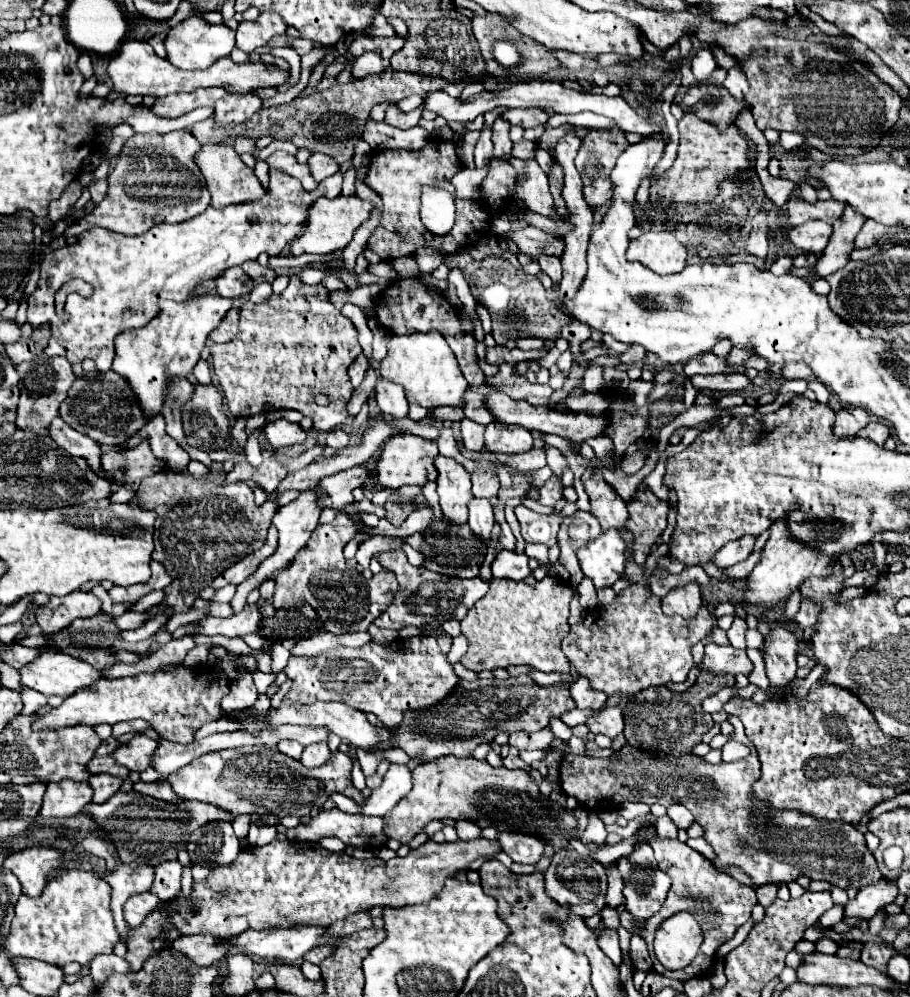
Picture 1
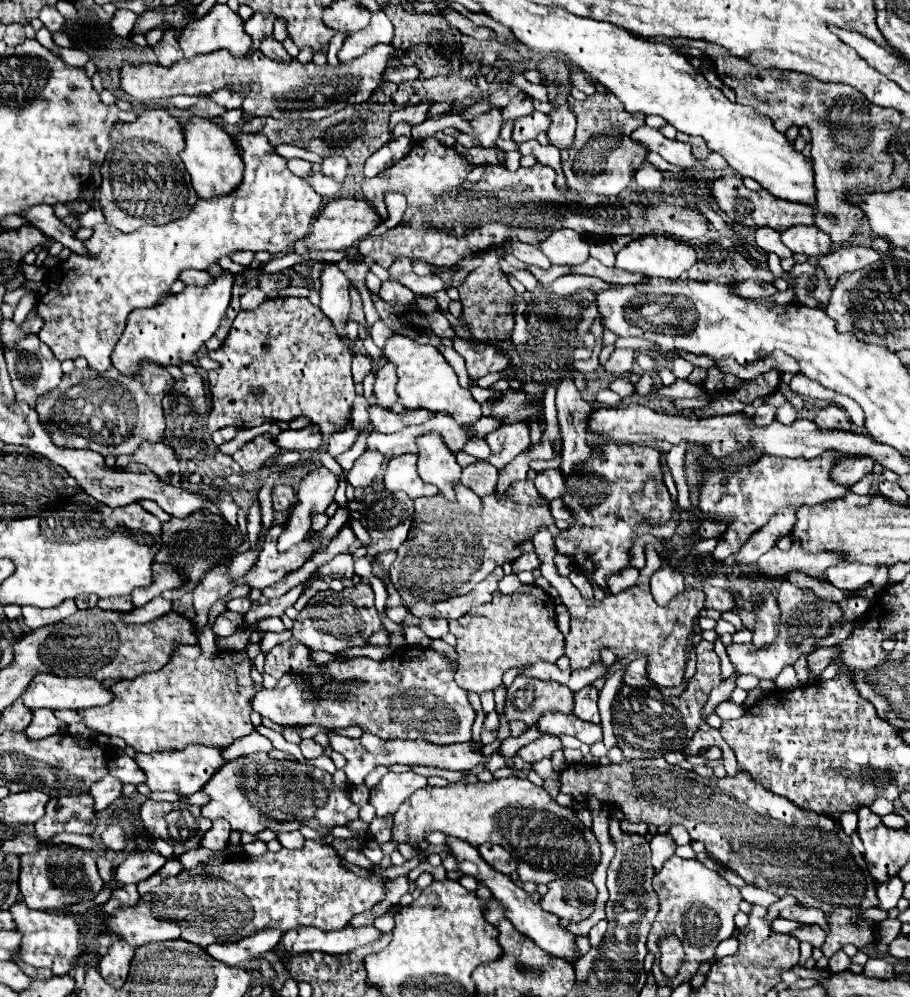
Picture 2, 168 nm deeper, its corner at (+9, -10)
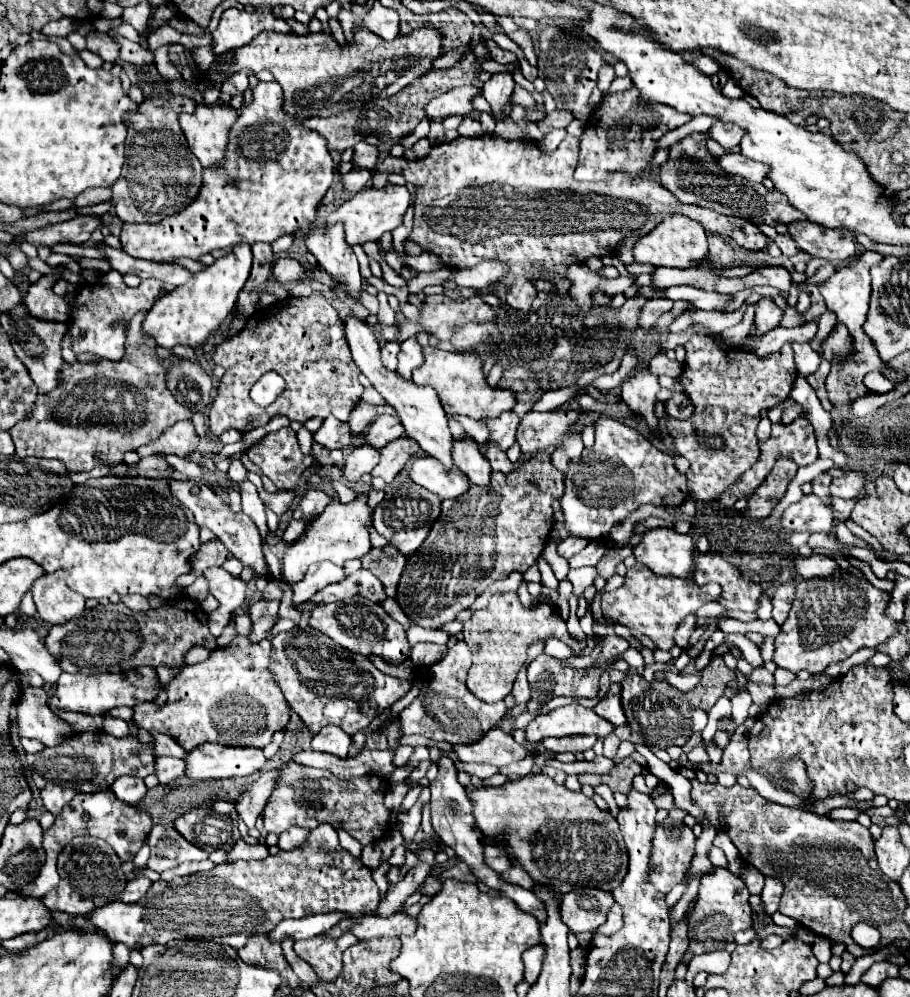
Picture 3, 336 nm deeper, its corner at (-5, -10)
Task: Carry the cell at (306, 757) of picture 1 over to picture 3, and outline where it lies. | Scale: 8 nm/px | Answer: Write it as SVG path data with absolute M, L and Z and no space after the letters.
M328 726L328 728L322 728L312 738L312 750L328 752L328 754L334 754L338 758L346 758L350 742L352 742L352 738L346 732L340 732L340 728Z

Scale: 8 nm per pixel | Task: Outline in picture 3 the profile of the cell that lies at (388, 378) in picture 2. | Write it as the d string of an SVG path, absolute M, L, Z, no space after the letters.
M408 338L402 342L400 346L400 354L398 354L398 374L404 378L404 380L412 380L412 370L416 366L420 366L424 360L422 356L422 348L418 346L416 338Z

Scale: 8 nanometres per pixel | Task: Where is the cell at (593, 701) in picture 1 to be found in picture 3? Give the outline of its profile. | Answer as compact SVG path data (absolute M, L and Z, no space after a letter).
M612 684L608 694L594 706L594 712L602 718L606 718L608 722L612 722L614 726L622 726L626 724L626 716L622 712L622 704L620 704L620 684Z

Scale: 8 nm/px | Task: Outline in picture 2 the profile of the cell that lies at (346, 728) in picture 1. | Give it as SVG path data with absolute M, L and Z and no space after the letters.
M330 734L330 746L340 752L346 758L344 772L348 780L354 786L364 784L364 778L376 768L376 766L392 766L392 764L424 764L424 766L434 766L434 768L448 768L448 770L472 770L478 764L484 764L490 772L496 772L498 768L506 766L504 756L500 754L500 748L496 748L490 758L482 754L482 746L474 748L474 742L464 742L464 744L450 744L450 746L438 746L426 740L382 740L374 734L362 734L362 738L352 740L344 738L338 734Z

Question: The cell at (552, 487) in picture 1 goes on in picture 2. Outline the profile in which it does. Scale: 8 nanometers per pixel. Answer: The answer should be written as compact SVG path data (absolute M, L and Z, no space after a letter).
M560 468L556 470L544 470L544 472L538 472L536 480L534 480L538 492L542 492L542 496L546 500L554 500L558 496L564 494L564 474Z

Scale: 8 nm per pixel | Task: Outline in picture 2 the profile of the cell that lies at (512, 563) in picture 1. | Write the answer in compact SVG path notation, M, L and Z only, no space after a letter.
M528 552L528 554L522 554L512 566L514 566L514 574L518 574L518 572L524 572L524 570L528 570L528 572L532 572L532 570L536 570L536 568L540 568L540 558L536 556L536 552Z

